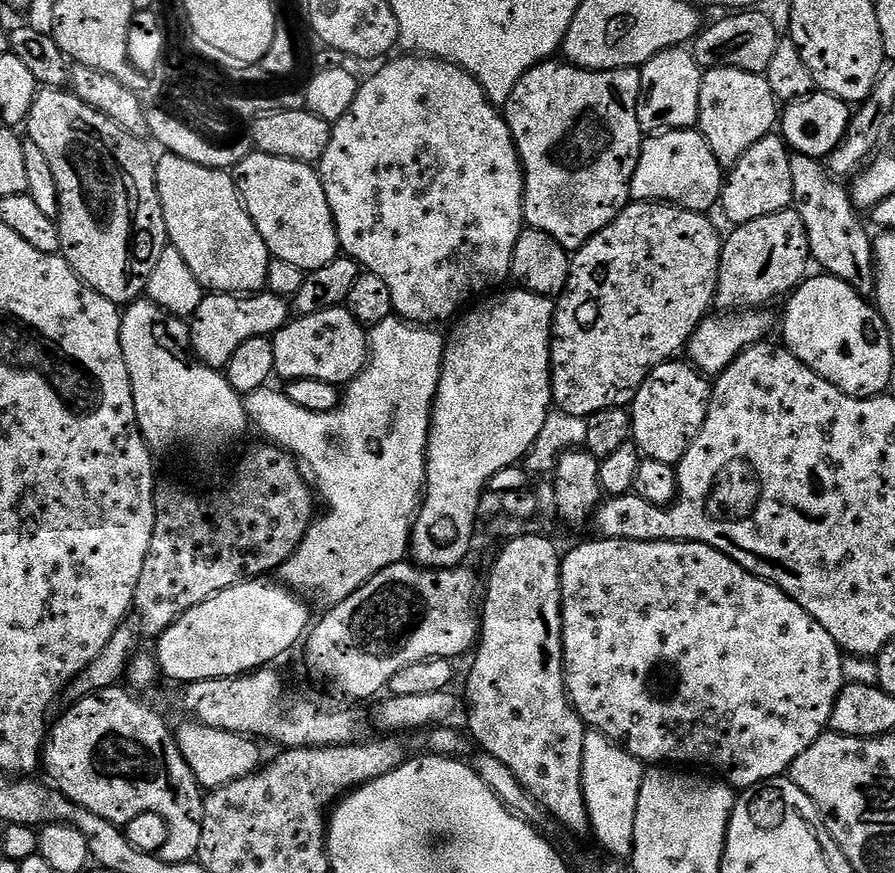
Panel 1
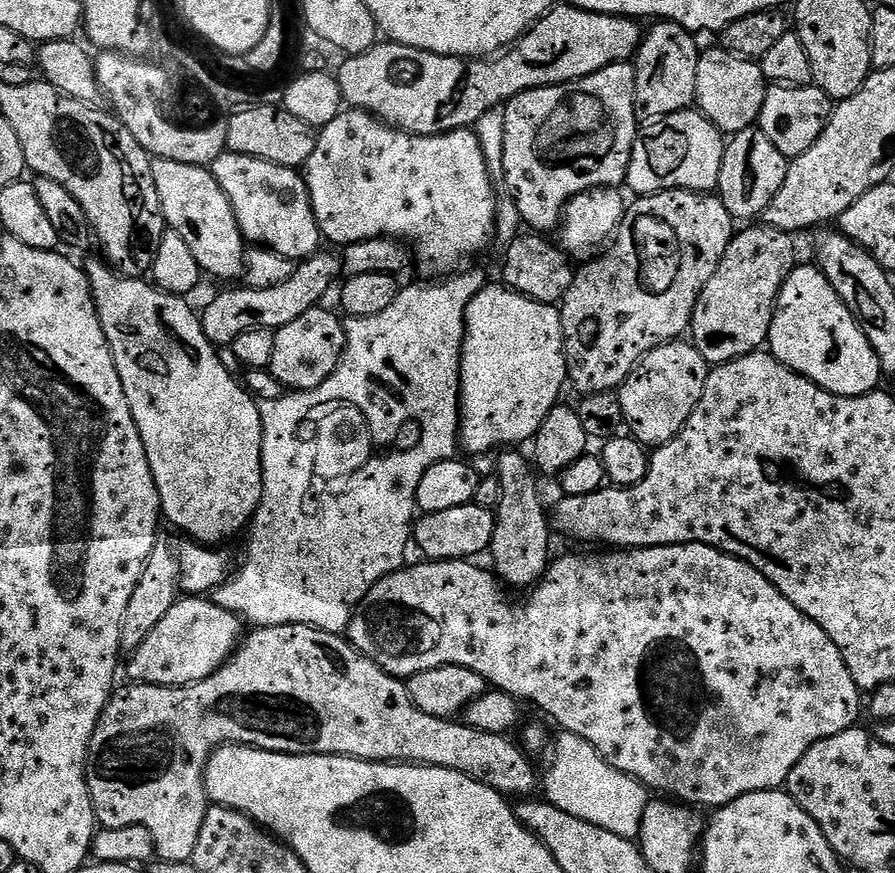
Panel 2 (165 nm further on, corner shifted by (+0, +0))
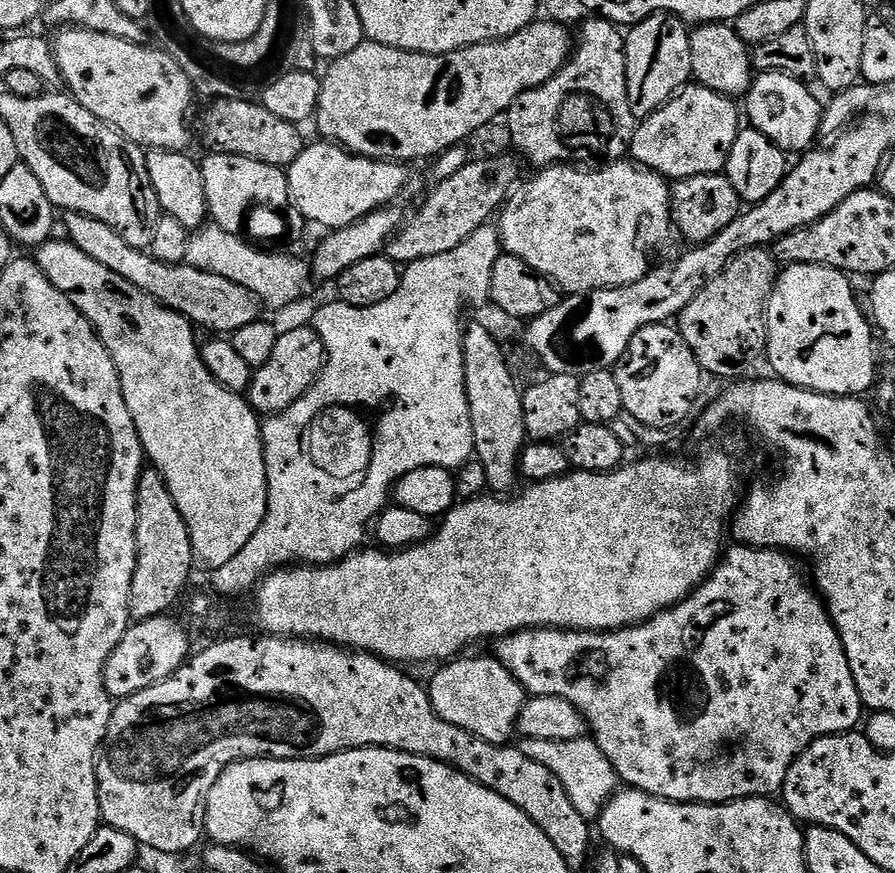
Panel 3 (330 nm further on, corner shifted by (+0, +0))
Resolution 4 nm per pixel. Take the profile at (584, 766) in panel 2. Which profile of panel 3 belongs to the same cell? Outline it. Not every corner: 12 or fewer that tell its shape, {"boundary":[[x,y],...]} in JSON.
{"boundary":[[524,738],[592,822],[618,791],[610,758],[595,740]]}

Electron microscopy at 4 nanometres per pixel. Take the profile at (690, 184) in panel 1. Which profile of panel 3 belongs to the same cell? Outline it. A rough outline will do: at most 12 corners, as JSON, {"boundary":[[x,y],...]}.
{"boundary":[[688,86],[632,135],[630,156],[669,181],[723,173],[737,101]]}

